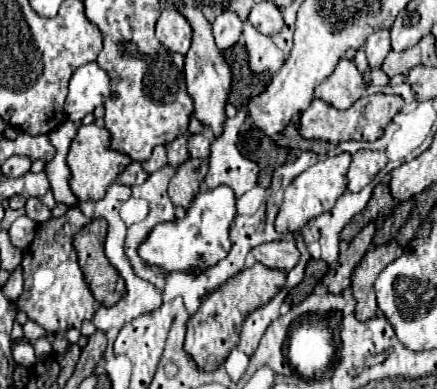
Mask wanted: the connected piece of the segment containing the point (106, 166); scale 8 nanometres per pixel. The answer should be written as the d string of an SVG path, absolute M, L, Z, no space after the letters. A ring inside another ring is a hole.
M95 123L91 125L79 125L77 137L71 143L69 155L67 155L67 165L71 169L71 189L77 195L79 201L99 201L105 197L107 187L133 163L129 155L121 151L113 151L109 147L109 131L103 127L97 127Z

